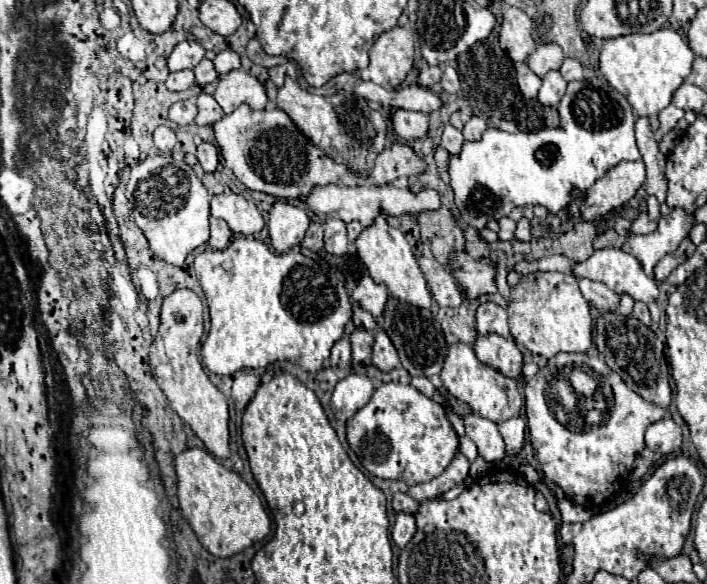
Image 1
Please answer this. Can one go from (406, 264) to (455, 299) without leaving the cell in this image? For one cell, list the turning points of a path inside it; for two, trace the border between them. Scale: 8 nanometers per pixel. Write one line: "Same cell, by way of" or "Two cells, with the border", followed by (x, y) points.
Two cells, with the border (416, 257), (434, 301)

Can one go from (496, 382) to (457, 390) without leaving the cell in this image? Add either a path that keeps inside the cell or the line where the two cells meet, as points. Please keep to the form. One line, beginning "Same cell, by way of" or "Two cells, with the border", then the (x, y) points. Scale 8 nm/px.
Same cell, by way of (475, 383)

